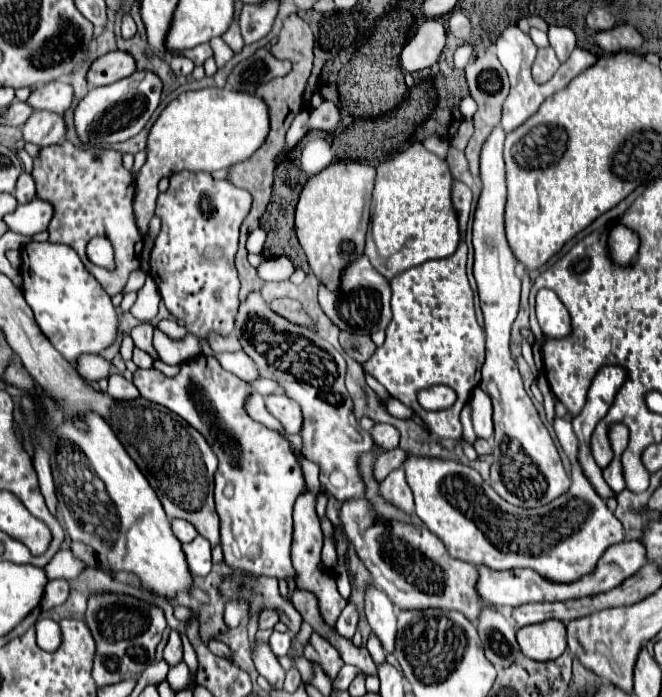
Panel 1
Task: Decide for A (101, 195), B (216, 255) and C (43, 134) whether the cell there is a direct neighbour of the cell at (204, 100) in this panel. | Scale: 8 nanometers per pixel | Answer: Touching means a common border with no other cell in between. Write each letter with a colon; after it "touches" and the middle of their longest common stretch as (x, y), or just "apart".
A: touches (132, 208)
B: touches (192, 171)
C: apart

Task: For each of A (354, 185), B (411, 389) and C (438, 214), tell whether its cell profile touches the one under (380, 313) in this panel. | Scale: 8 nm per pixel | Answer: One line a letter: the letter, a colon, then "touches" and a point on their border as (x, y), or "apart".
A: touches (341, 278)
B: touches (390, 305)
C: touches (377, 270)

